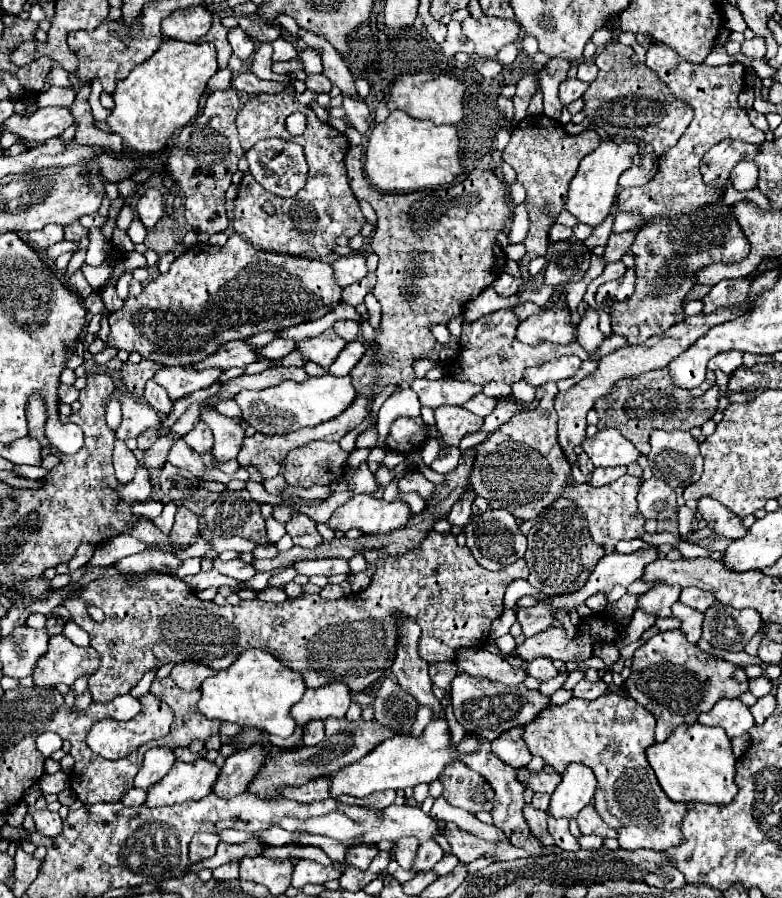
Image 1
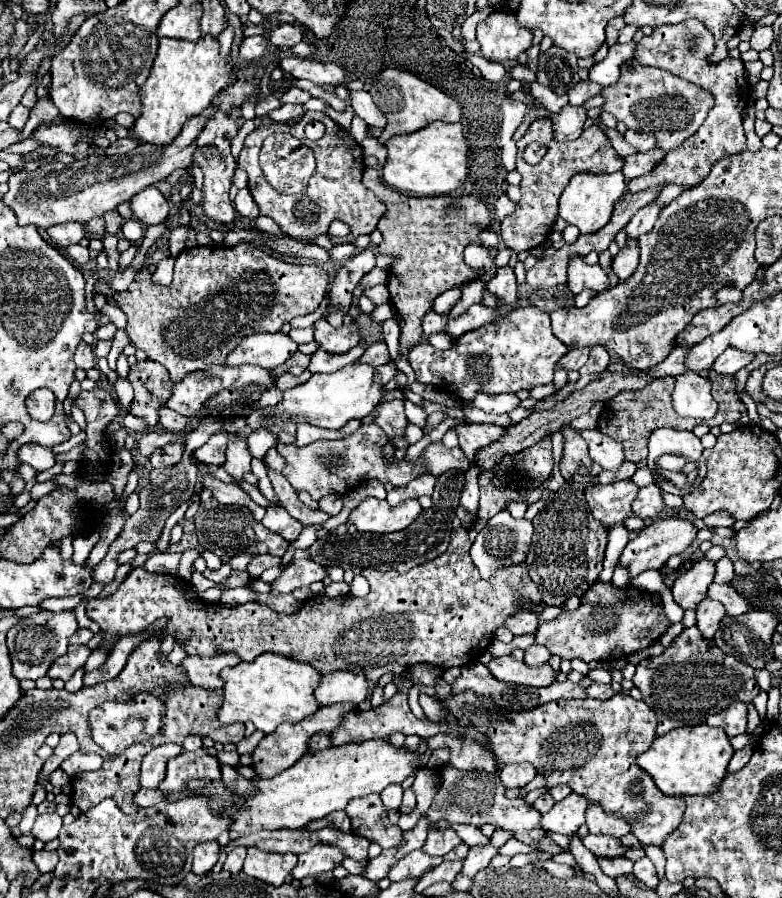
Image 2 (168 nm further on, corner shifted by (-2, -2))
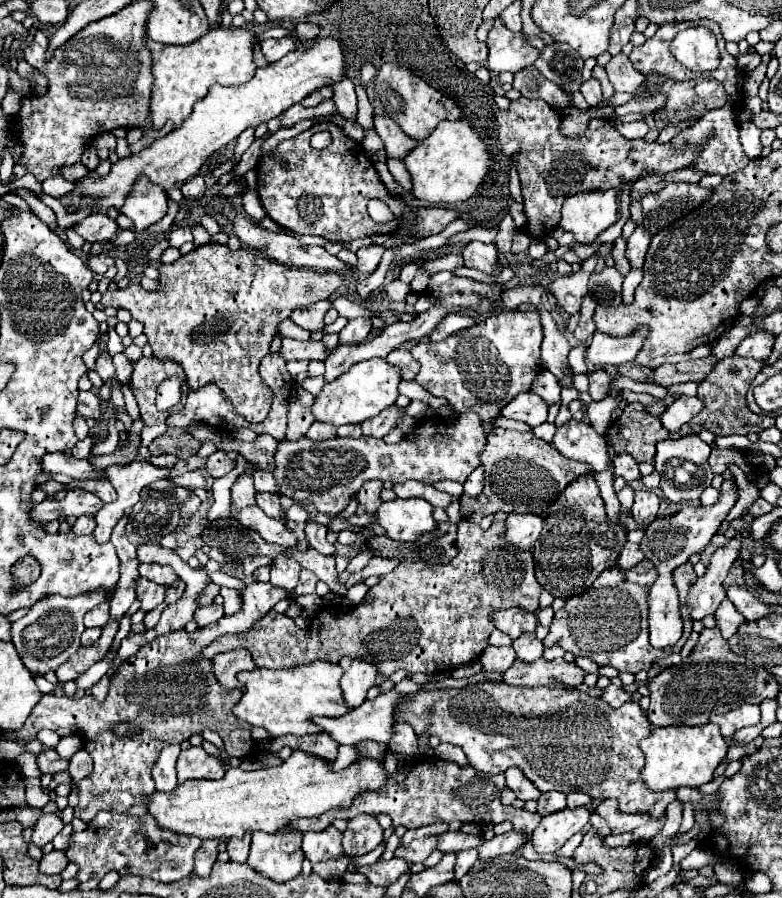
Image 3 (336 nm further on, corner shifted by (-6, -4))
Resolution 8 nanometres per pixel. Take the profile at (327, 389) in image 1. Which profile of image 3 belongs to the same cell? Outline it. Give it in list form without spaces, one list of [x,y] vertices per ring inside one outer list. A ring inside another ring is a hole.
[[[385,358],[363,360],[359,364],[353,364],[337,380],[323,386],[323,390],[315,398],[313,416],[319,422],[331,422],[333,426],[361,424],[365,418],[373,418],[383,408],[389,408],[391,404],[395,404],[395,400],[399,396],[399,390],[397,390],[399,382],[401,382],[399,368],[395,368],[393,364],[387,364]]]

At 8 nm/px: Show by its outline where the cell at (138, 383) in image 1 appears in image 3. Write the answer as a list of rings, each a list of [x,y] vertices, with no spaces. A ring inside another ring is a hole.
[[[155,356],[141,358],[141,360],[135,362],[135,370],[133,370],[133,378],[131,378],[131,388],[133,388],[133,394],[135,394],[139,410],[141,410],[141,420],[147,426],[165,422],[167,416],[171,414],[171,412],[159,412],[155,408],[155,390],[157,390],[157,386],[165,378],[169,378],[173,374],[179,374],[182,378],[181,402],[173,408],[173,412],[175,412],[175,410],[181,410],[185,406],[190,392],[186,382],[187,378],[183,376],[183,368],[179,368],[179,364],[175,364],[171,360],[159,360]]]

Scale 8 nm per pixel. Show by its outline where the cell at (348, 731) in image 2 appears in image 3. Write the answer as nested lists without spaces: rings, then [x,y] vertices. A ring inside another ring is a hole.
[[[469,682],[461,688],[411,694],[411,700],[399,706],[397,720],[411,724],[417,736],[429,732],[431,736],[439,736],[441,742],[463,748],[469,764],[483,774],[501,774],[509,766],[517,766],[541,792],[585,792],[595,800],[617,798],[621,812],[647,812],[655,820],[663,816],[667,804],[675,798],[675,792],[651,792],[641,780],[645,756],[639,748],[639,740],[651,734],[651,724],[643,716],[641,706],[633,700],[613,710],[601,698],[591,698],[589,694],[575,692],[563,684],[527,688],[509,686],[505,682]]]

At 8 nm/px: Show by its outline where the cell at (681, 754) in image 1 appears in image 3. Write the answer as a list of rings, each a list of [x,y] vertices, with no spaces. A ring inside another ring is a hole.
[[[717,724],[703,726],[669,726],[669,728],[653,728],[651,736],[639,742],[639,748],[645,754],[645,768],[641,770],[641,778],[645,784],[655,790],[677,790],[681,786],[699,788],[701,784],[713,778],[715,768],[727,754],[727,742],[723,740]]]

